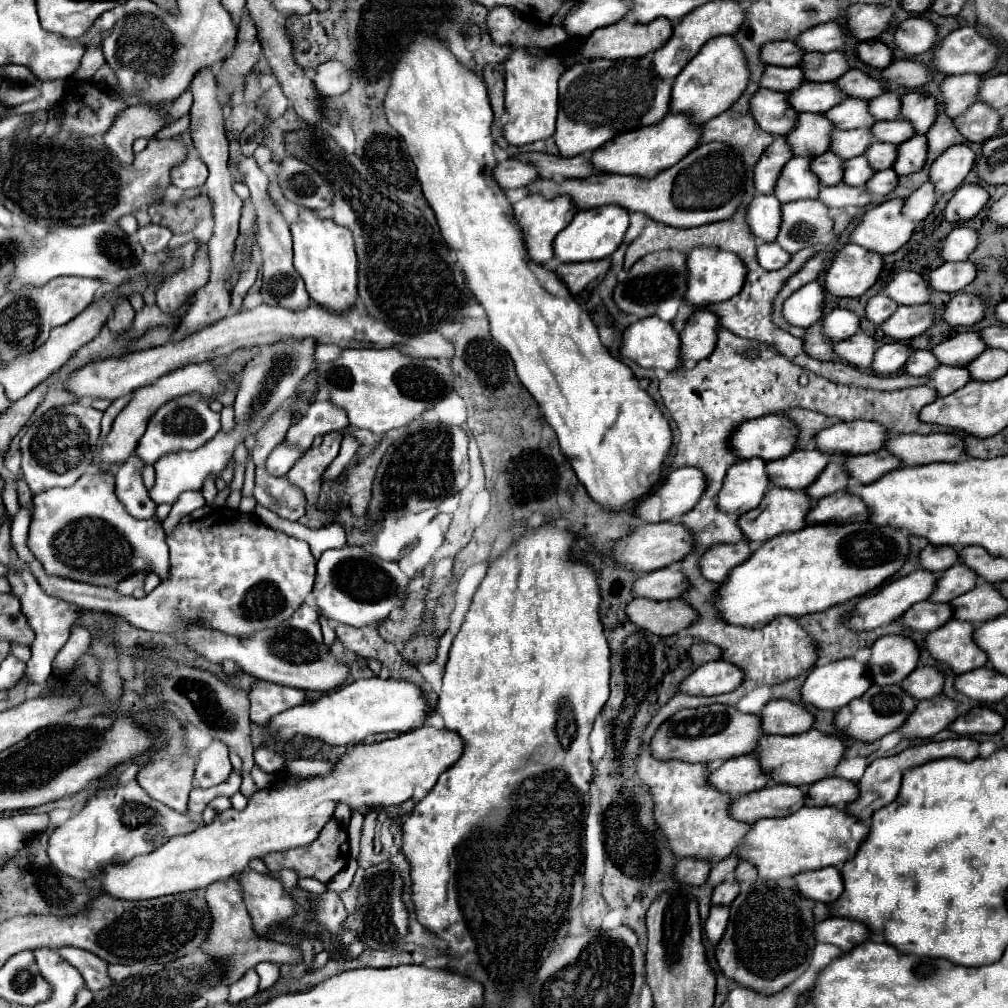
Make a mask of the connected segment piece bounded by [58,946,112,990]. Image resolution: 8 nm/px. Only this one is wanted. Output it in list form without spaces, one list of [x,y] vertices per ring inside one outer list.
[[[64,946],[64,948],[58,948],[58,954],[74,964],[74,968],[80,970],[80,974],[84,976],[86,980],[86,988],[90,990],[102,990],[106,986],[112,984],[112,980],[108,978],[108,964],[98,958],[96,954],[90,954],[88,950],[80,950],[80,948],[74,948],[74,946]]]

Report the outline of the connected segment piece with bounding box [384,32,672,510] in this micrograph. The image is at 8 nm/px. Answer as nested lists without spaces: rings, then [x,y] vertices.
[[[418,32],[398,54],[398,62],[392,68],[384,112],[388,124],[408,146],[422,192],[436,212],[440,232],[446,244],[456,250],[458,264],[468,278],[468,288],[488,312],[492,336],[510,352],[520,382],[542,408],[546,422],[558,436],[562,452],[568,456],[568,462],[588,494],[598,504],[612,510],[622,508],[624,502],[646,496],[658,482],[664,458],[672,446],[670,426],[654,400],[640,388],[632,370],[624,362],[612,358],[602,346],[592,318],[568,294],[560,278],[528,258],[520,226],[512,218],[508,196],[490,176],[490,170],[496,166],[494,138],[490,134],[494,112],[490,108],[482,70],[464,66],[442,40]]]

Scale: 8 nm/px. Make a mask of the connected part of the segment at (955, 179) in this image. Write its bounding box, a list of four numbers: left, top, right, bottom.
[930,144,976,196]

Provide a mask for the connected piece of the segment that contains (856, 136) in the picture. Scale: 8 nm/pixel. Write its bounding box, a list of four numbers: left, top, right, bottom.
[830,128,874,160]

